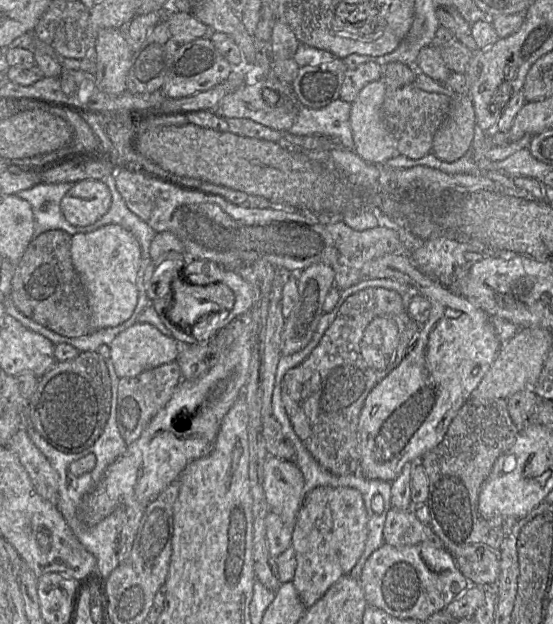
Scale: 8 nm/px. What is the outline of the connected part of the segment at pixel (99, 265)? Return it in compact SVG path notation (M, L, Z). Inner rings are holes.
M117 224L72 235L71 259L85 289L96 329L116 327L128 320L138 299L136 276L141 254L136 237Z

